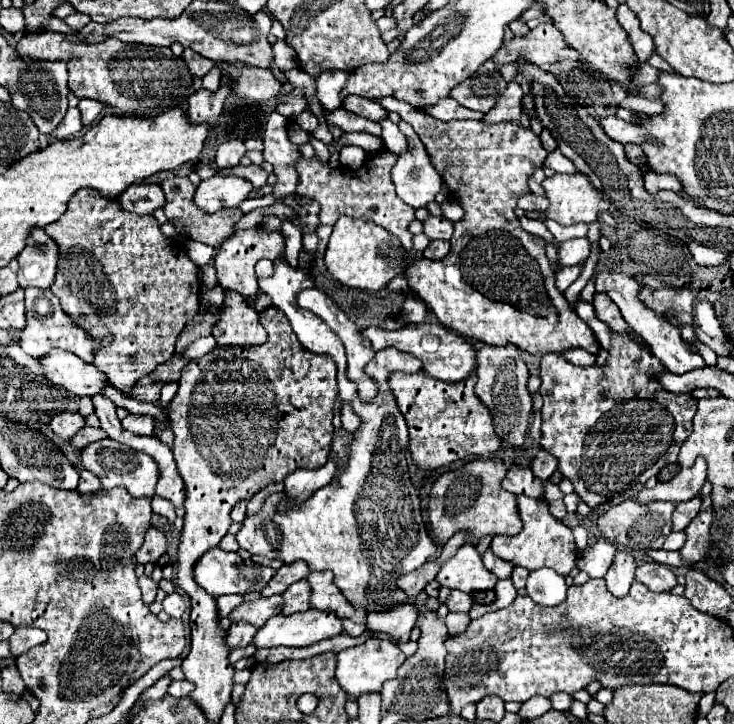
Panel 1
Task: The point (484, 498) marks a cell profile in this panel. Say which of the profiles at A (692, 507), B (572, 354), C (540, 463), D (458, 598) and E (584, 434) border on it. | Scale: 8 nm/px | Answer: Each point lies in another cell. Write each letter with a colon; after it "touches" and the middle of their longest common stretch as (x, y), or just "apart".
A: apart
B: apart
C: apart
D: apart
E: apart

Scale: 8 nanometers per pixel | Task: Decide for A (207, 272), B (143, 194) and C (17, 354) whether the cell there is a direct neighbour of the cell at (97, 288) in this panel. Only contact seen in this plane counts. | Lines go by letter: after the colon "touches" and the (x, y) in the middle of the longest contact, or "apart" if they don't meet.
A: touches (198, 278)
B: touches (132, 211)
C: apart

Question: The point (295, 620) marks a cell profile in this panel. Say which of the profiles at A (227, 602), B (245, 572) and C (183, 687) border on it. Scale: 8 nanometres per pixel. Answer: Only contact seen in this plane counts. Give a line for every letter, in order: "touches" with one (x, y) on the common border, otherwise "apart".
A: apart
B: apart
C: apart

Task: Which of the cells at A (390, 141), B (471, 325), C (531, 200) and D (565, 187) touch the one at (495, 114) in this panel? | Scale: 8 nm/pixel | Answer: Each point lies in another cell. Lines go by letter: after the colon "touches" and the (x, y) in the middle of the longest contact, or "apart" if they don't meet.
A: apart
B: touches (500, 122)
C: apart
D: apart

